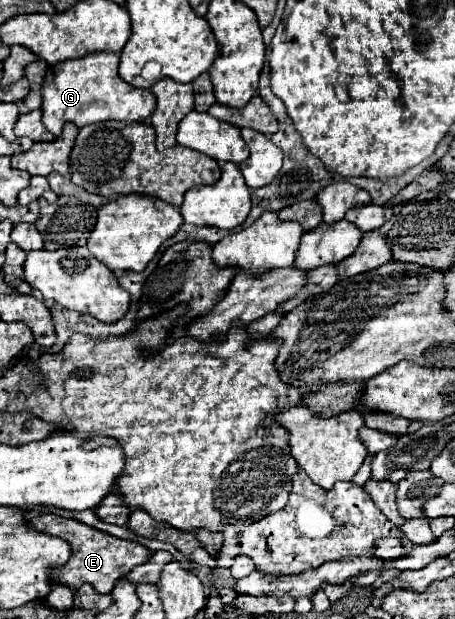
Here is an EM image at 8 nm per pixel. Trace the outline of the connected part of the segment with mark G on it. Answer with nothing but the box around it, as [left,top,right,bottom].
[42,53,156,135]

